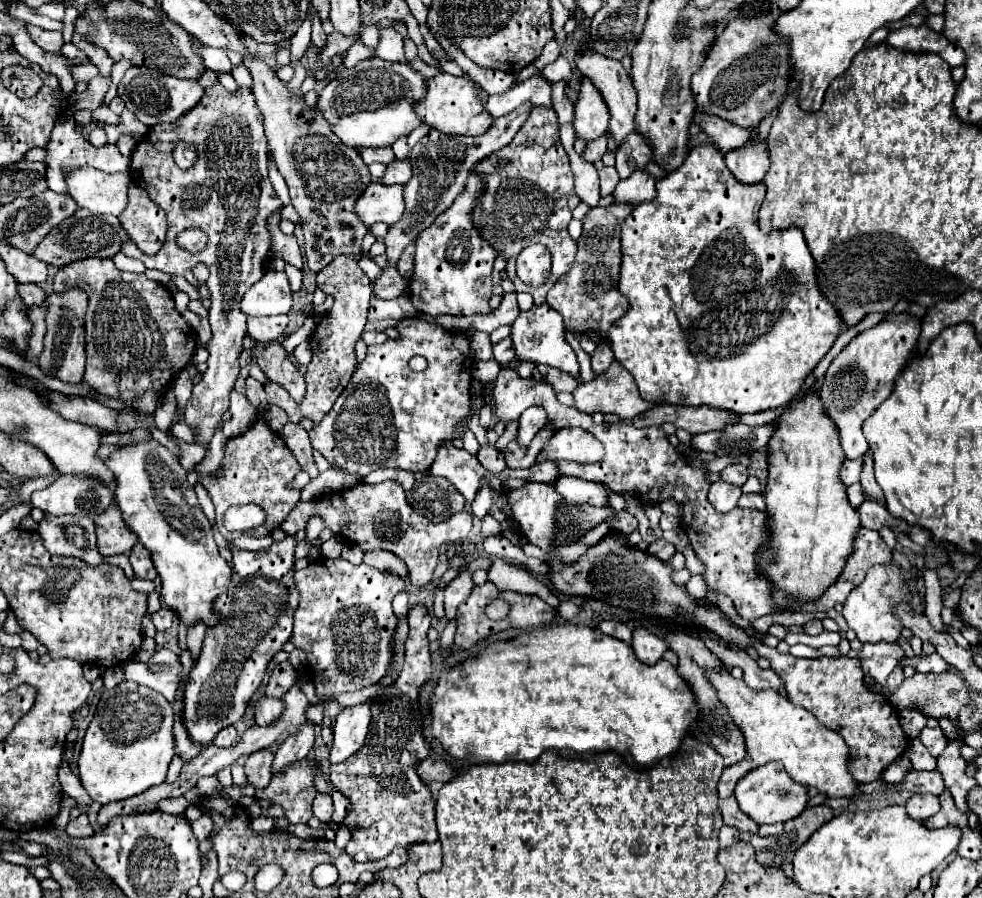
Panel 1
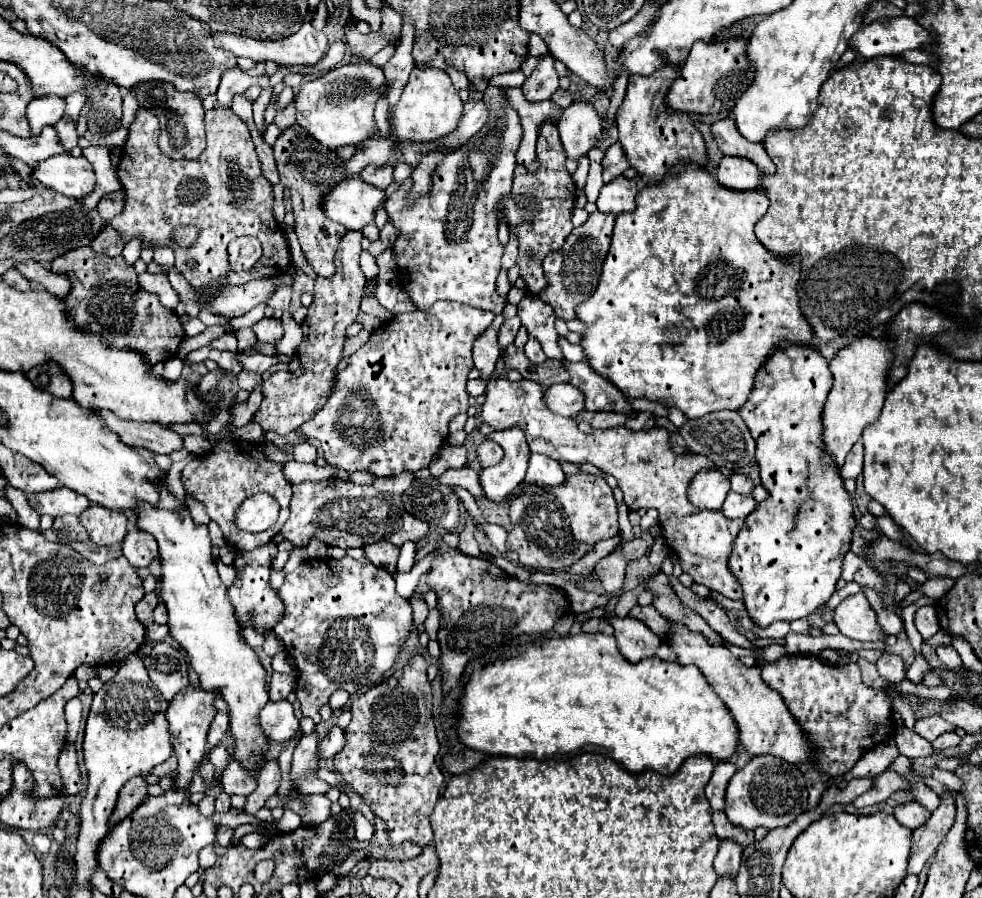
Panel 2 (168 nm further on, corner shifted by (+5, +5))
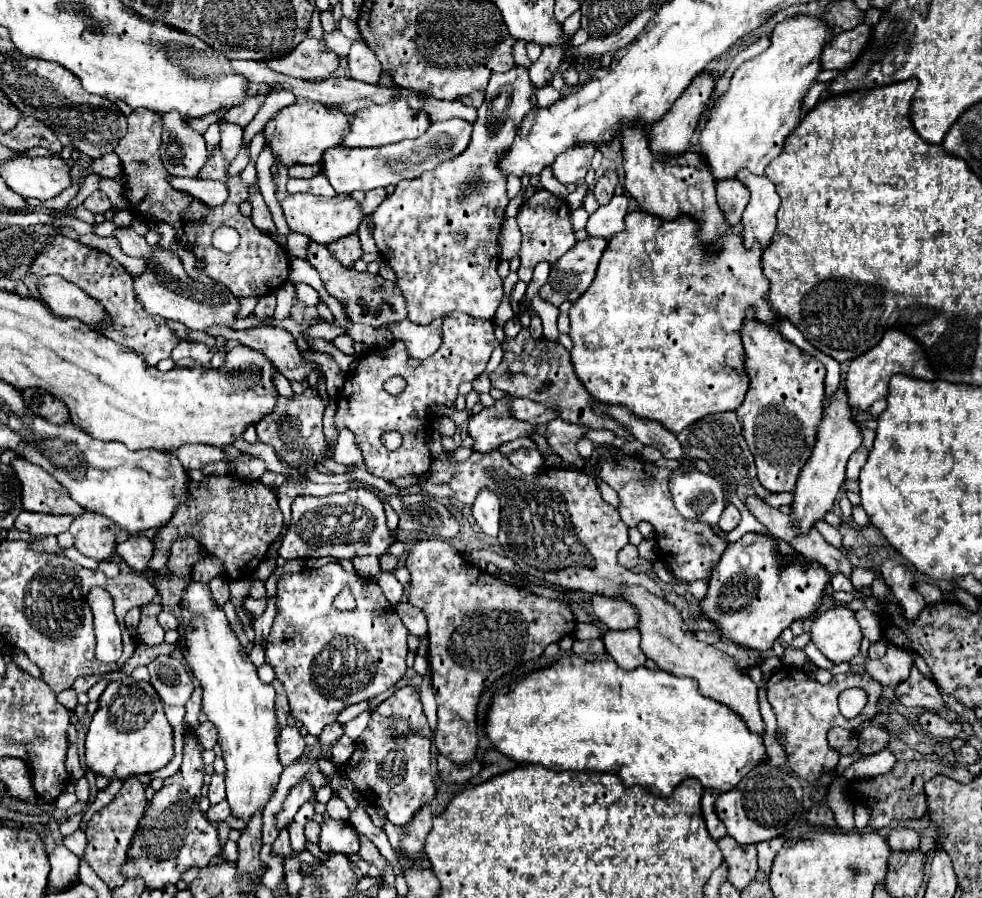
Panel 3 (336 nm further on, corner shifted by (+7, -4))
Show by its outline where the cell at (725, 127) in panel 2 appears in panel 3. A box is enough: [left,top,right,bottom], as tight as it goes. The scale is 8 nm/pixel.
[736,169,780,249]

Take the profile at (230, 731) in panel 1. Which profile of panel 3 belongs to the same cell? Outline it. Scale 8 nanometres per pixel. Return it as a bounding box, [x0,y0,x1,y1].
[196,721,218,749]

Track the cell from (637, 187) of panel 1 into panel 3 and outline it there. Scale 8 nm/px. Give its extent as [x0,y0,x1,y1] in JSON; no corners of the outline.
[586,195,628,239]

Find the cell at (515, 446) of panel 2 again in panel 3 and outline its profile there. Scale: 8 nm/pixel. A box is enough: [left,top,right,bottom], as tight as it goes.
[472,489,500,537]

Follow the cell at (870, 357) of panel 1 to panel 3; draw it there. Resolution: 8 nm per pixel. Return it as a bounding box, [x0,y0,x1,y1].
[792,385,862,531]

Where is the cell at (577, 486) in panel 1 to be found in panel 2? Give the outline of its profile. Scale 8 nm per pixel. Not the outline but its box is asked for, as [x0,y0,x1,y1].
[524,452,566,486]

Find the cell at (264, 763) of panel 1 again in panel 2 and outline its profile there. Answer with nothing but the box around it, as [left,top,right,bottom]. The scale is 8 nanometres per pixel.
[222,760,256,796]

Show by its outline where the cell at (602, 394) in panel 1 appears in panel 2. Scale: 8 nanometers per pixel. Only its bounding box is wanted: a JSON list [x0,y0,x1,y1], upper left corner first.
[544,384,584,418]

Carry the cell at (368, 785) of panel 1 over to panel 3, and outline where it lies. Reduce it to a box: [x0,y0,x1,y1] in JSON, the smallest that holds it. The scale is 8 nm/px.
[344,687,438,827]

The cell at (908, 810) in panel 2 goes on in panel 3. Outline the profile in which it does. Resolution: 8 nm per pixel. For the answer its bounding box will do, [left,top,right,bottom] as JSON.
[888,827,920,851]

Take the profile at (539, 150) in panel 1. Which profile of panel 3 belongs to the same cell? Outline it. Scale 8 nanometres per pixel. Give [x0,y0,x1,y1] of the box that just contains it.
[516,189,576,283]

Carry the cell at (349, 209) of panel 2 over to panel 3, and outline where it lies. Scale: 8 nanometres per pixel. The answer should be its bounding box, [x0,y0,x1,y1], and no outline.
[282,193,364,243]

